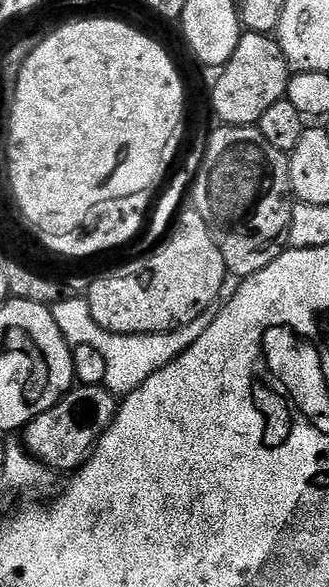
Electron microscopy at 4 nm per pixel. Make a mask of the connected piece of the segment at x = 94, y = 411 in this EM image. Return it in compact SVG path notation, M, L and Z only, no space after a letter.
M105 384L74 385L65 397L60 398L51 408L47 408L47 412L35 416L35 420L28 422L23 431L23 445L27 453L50 471L76 471L89 457L97 441L101 439L101 434L117 414L118 395L113 395L107 387Z

